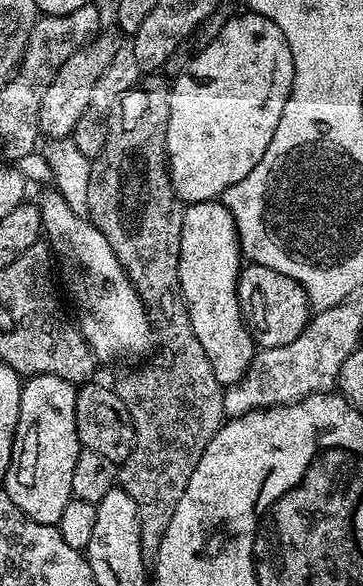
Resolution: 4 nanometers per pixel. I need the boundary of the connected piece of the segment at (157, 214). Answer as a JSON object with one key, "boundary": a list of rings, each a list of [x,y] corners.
{"boundary":[[[161,75],[142,76],[117,102],[117,118],[112,118],[107,147],[103,147],[98,157],[92,158],[91,180],[87,182],[88,220],[92,221],[96,229],[103,231],[103,239],[111,243],[115,259],[119,259],[127,279],[141,296],[155,330],[156,344],[159,346],[156,350],[157,358],[150,365],[145,365],[142,369],[133,369],[126,377],[121,377],[115,382],[119,399],[123,399],[131,415],[131,423],[135,427],[133,454],[126,461],[120,462],[117,479],[119,487],[127,491],[131,499],[135,499],[139,515],[141,553],[149,563],[157,557],[159,543],[163,543],[163,535],[167,535],[167,523],[171,523],[171,515],[175,515],[175,507],[179,507],[179,499],[183,499],[183,491],[187,491],[187,479],[191,479],[191,471],[195,471],[207,443],[211,443],[226,418],[223,407],[225,389],[219,379],[215,379],[211,359],[207,359],[207,351],[203,351],[203,343],[199,343],[191,327],[189,308],[186,307],[185,296],[181,293],[179,251],[183,202],[173,191],[167,151],[171,85],[164,76],[157,76]]]}

